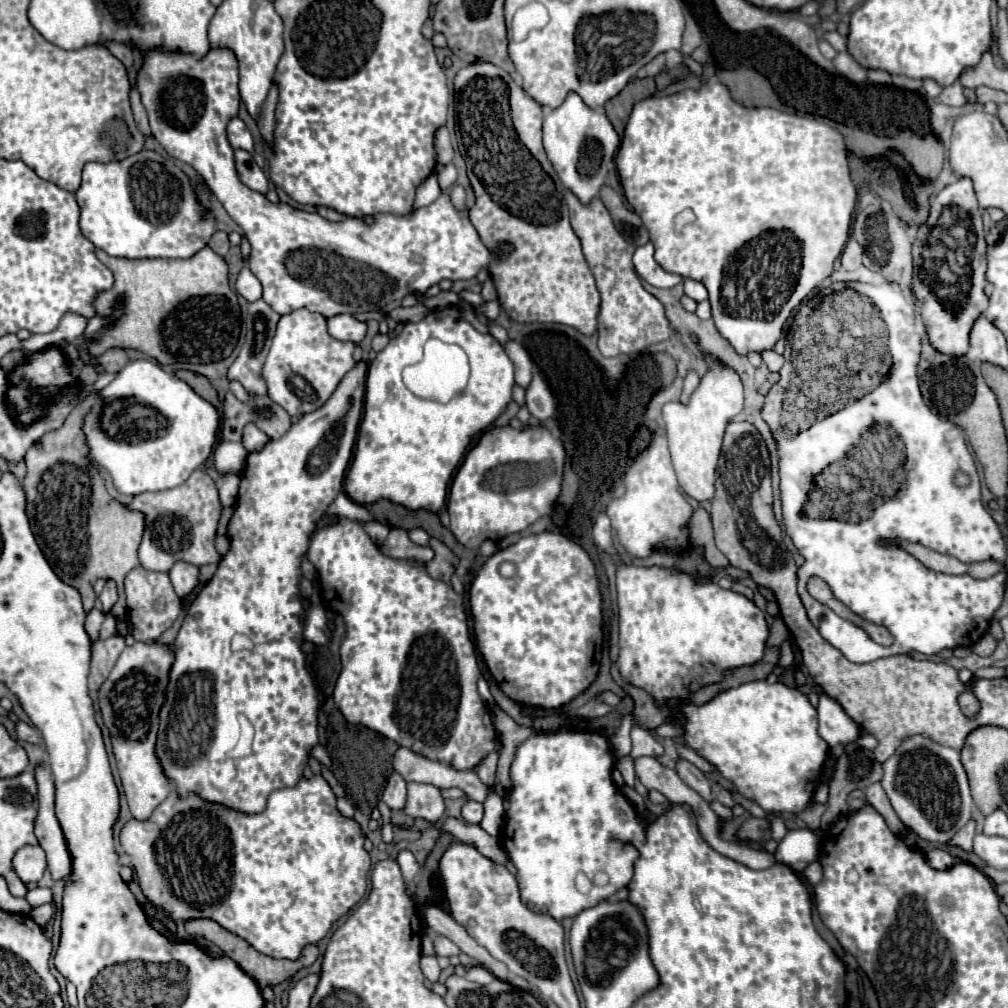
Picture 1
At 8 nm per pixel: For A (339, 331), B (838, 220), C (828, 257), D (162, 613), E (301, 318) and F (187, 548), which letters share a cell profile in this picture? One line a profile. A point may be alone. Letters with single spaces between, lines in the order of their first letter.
A
B C
D
E
F

